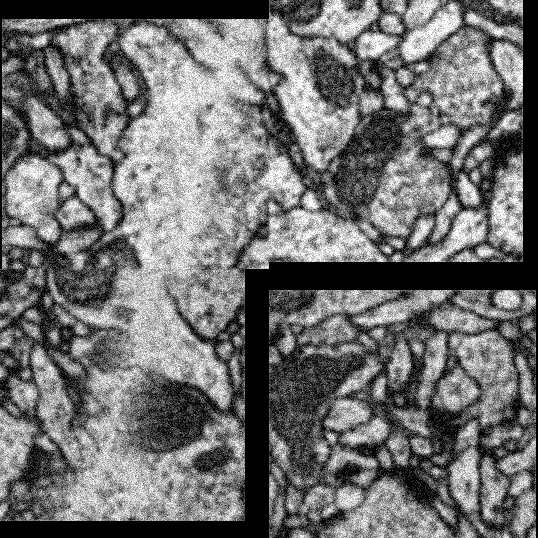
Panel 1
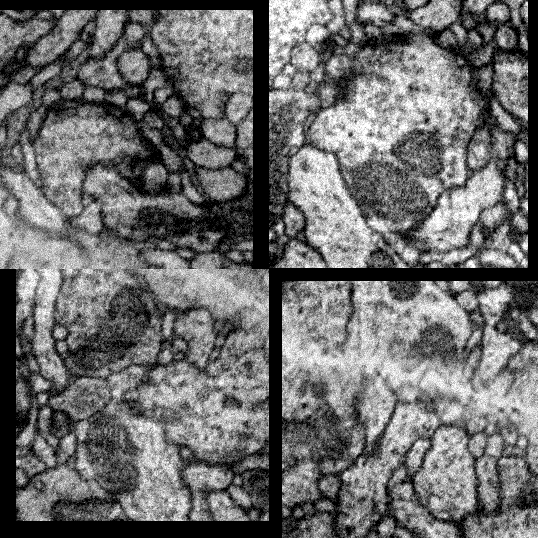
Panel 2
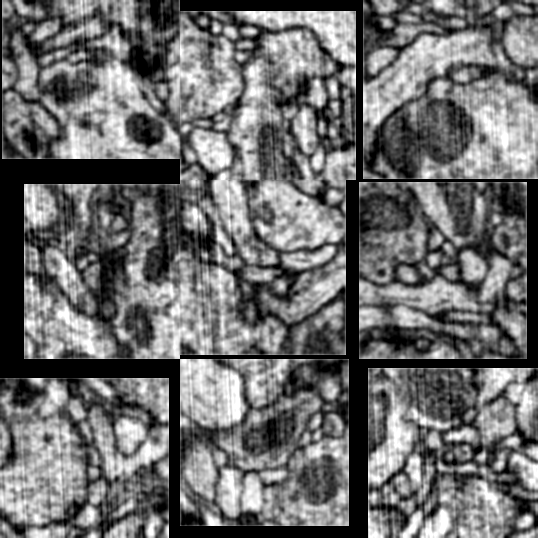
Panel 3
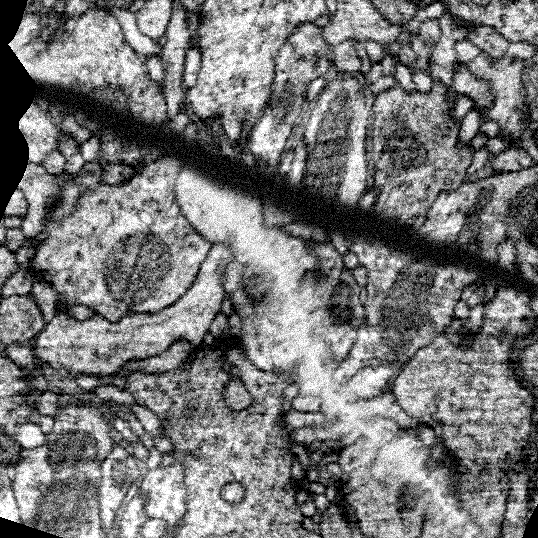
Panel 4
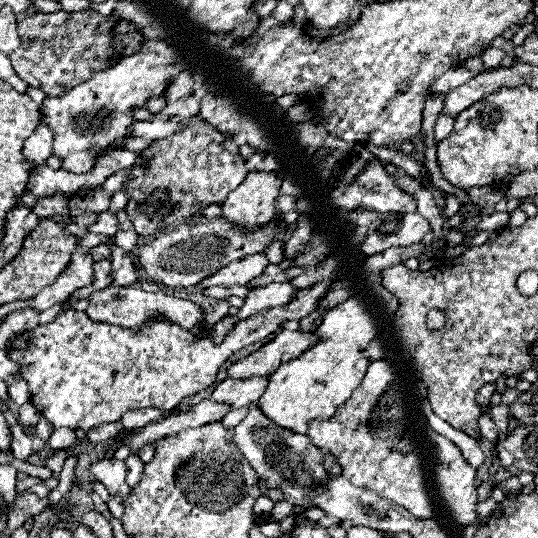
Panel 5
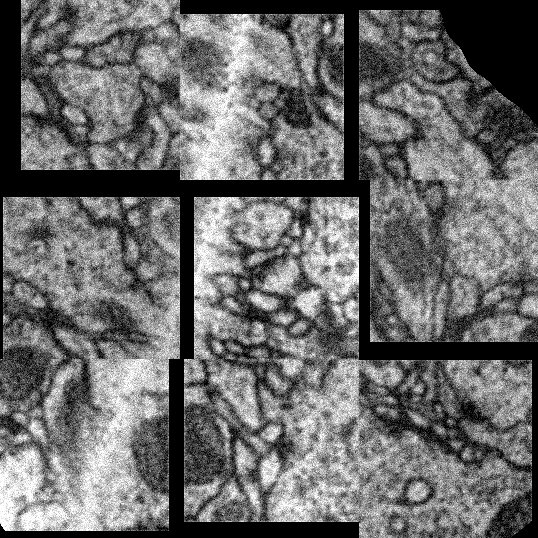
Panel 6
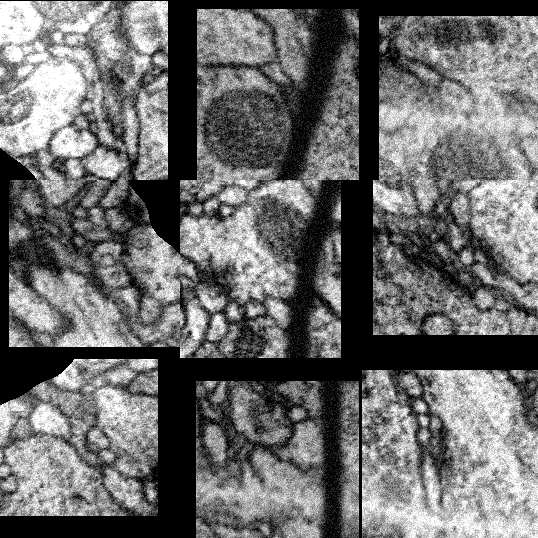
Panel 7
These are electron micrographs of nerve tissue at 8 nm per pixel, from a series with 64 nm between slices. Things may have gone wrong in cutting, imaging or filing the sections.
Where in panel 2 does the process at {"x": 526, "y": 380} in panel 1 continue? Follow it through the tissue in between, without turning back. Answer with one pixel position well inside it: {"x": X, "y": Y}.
{"x": 35, "y": 122}

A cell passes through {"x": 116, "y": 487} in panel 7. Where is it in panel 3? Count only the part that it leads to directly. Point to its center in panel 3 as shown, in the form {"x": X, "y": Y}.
{"x": 521, "y": 236}

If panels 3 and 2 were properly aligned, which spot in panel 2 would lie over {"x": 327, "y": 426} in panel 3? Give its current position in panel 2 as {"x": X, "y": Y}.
{"x": 302, "y": 59}

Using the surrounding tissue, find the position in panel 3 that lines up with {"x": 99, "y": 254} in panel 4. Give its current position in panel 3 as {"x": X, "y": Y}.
{"x": 480, "y": 132}

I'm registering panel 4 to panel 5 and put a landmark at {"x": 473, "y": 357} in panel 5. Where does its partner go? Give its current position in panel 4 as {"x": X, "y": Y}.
{"x": 187, "y": 421}

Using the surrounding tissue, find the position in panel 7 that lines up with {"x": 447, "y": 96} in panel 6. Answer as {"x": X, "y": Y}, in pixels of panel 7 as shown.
{"x": 123, "y": 301}

